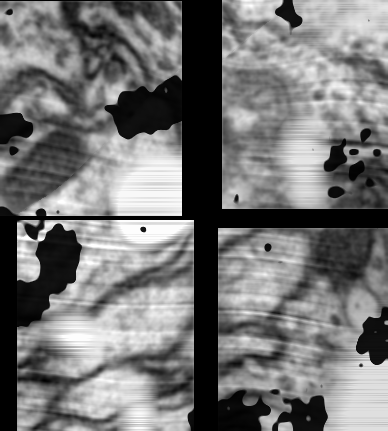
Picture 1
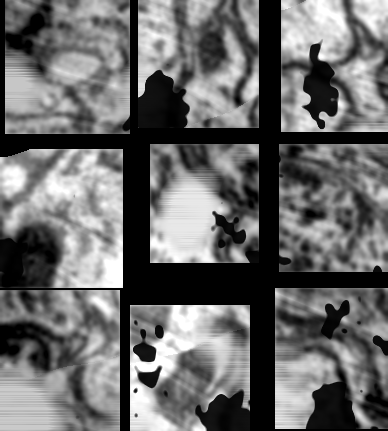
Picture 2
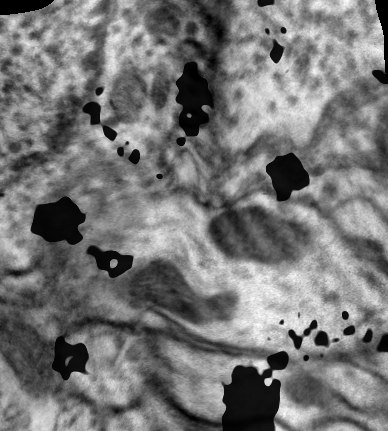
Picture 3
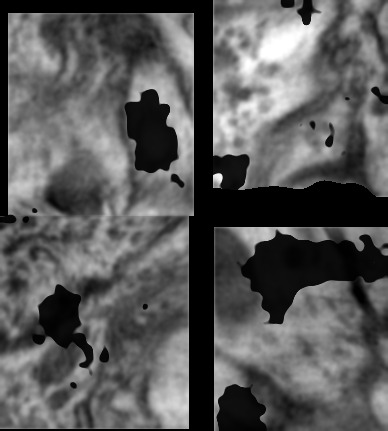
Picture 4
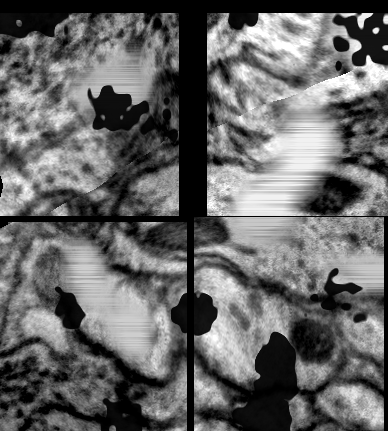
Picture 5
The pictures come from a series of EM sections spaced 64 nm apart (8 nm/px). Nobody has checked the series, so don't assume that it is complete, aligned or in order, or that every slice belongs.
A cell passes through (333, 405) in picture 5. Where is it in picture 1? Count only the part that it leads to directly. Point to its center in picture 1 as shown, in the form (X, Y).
(24, 406)

